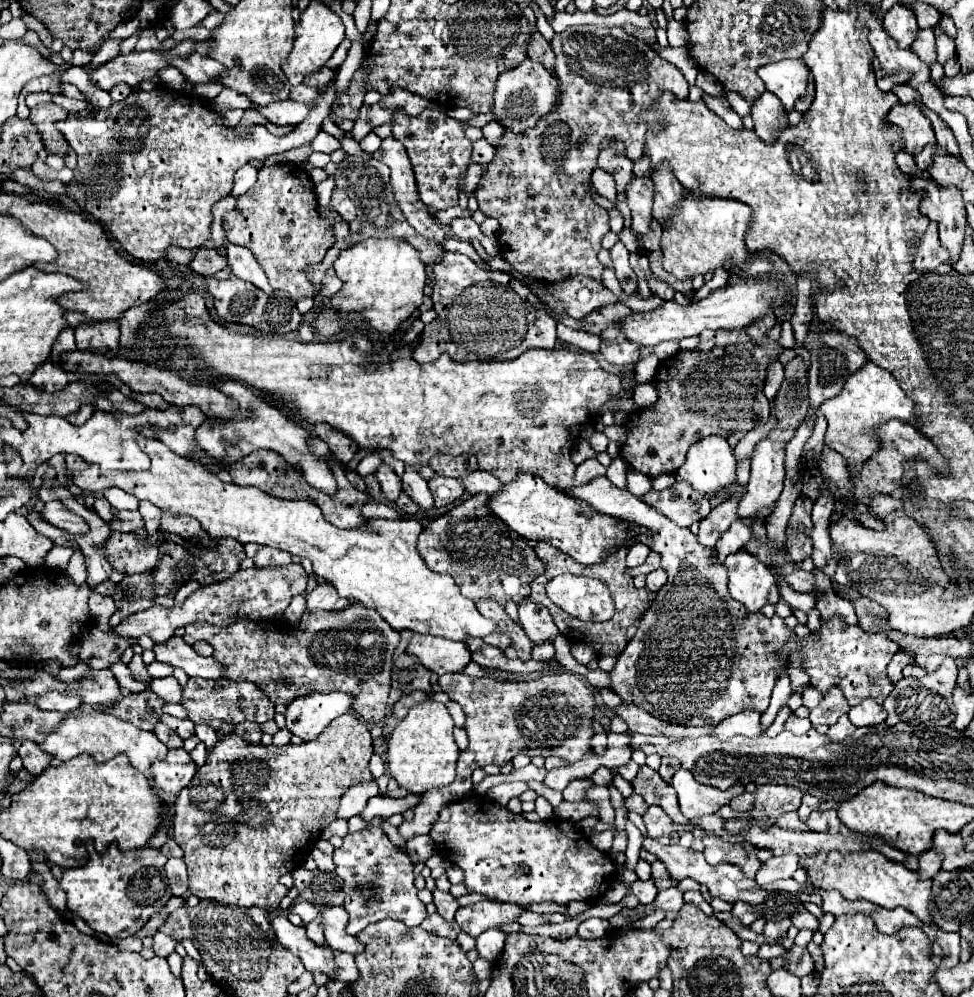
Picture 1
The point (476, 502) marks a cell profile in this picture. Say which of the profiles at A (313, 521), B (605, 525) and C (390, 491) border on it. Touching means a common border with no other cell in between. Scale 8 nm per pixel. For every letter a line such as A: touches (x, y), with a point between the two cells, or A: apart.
A: touches (440, 573)
B: touches (505, 522)
C: apart

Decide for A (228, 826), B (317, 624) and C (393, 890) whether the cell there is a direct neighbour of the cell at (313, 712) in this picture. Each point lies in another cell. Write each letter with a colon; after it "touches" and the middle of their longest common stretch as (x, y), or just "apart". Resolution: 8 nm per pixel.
A: touches (328, 725)
B: touches (326, 692)
C: apart

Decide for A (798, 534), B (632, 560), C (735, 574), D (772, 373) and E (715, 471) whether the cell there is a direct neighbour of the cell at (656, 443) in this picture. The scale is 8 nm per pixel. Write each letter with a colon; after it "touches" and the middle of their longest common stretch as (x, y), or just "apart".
A: apart
B: apart
C: apart
D: touches (764, 380)
E: touches (700, 439)

